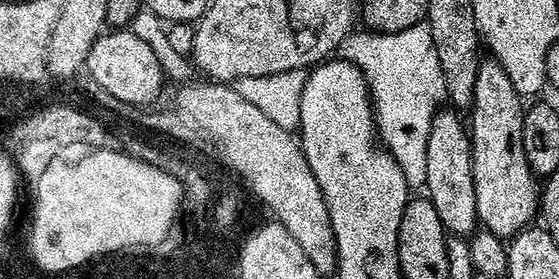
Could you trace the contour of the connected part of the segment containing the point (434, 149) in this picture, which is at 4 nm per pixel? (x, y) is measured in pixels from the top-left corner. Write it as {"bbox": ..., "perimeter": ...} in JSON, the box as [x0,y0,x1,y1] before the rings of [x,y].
{"bbox":[426,110,477,237],"perimeter":[[[456,110],[437,111],[430,126],[430,142],[426,142],[426,198],[438,210],[438,218],[453,236],[471,237],[477,231],[476,203],[474,202],[474,174],[472,173],[472,137]]]}

